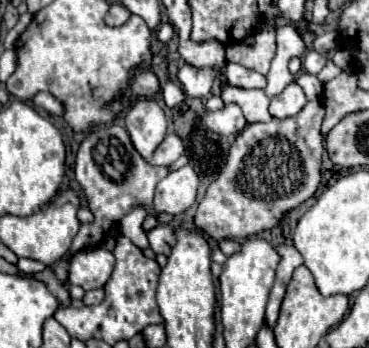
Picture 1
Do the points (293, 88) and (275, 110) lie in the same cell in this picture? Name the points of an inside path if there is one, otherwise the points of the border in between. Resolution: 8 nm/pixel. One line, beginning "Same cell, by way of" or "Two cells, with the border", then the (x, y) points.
Same cell, by way of (289, 104)

